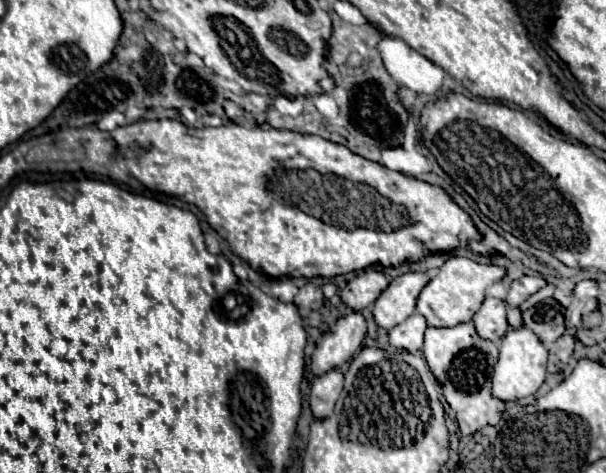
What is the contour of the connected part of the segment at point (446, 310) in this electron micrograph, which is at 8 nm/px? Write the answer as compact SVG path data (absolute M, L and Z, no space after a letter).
M450 256L418 294L416 312L426 318L428 326L434 326L434 328L450 328L462 322L470 322L474 316L474 310L478 310L478 306L484 300L486 288L498 282L504 274L506 270L500 266L484 266L470 258Z

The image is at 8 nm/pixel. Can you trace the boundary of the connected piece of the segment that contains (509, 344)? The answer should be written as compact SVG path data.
M524 326L518 330L508 330L500 344L500 356L494 366L492 376L492 394L504 402L518 400L524 396L532 396L546 378L546 360L548 350L538 342L538 336L532 330L526 330Z

